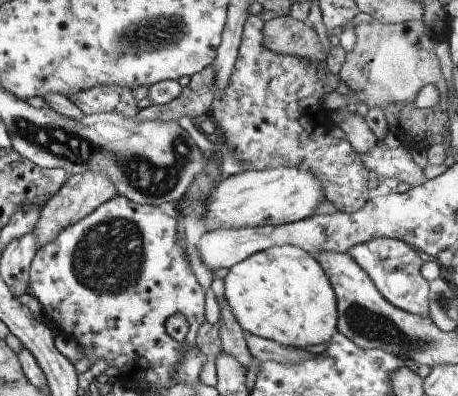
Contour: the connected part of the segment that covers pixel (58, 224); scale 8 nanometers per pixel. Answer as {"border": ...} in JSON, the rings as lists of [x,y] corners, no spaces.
{"border":[[[86,172],[83,174],[71,174],[64,185],[43,204],[39,220],[35,223],[33,233],[35,233],[35,241],[37,241],[37,249],[49,245],[63,229],[67,229],[69,225],[81,221],[83,217],[87,217],[93,213],[99,205],[103,205],[113,197],[118,196],[115,185],[105,177],[105,173]]]}

